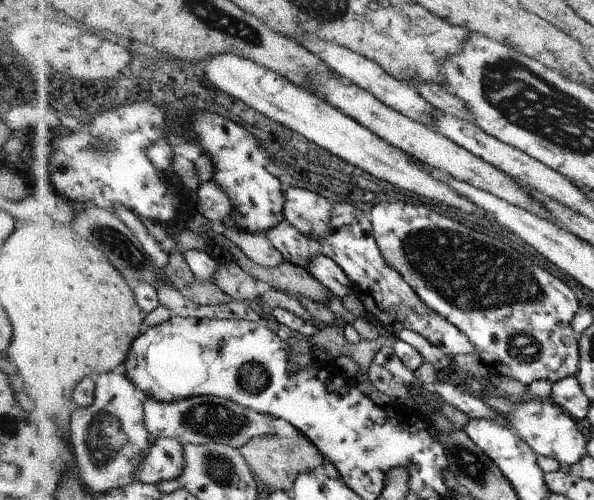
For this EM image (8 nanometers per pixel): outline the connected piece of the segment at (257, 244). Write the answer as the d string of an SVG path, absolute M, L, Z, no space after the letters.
M222 227L221 232L239 247L242 247L246 254L259 265L268 268L280 267L286 262L284 253L272 243L269 238L254 233L244 233L238 227Z

